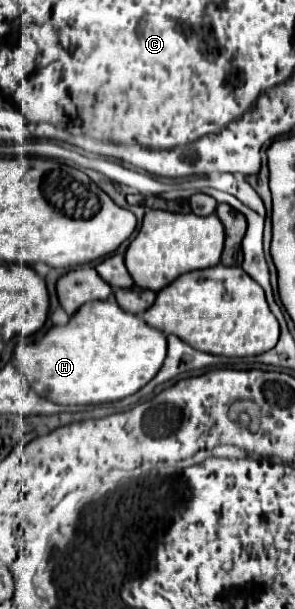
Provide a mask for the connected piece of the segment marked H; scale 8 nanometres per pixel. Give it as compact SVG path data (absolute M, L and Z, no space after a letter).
M113 297L105 301L89 301L69 319L67 325L51 327L39 341L29 343L19 357L21 373L27 377L31 389L49 401L61 405L99 405L119 401L137 393L161 369L167 355L167 339L161 331L149 327L141 317L123 313Z

